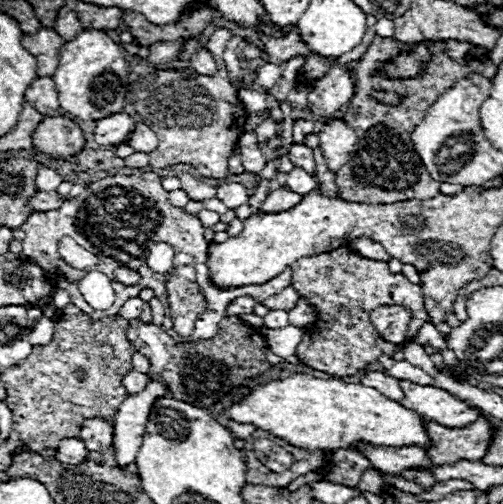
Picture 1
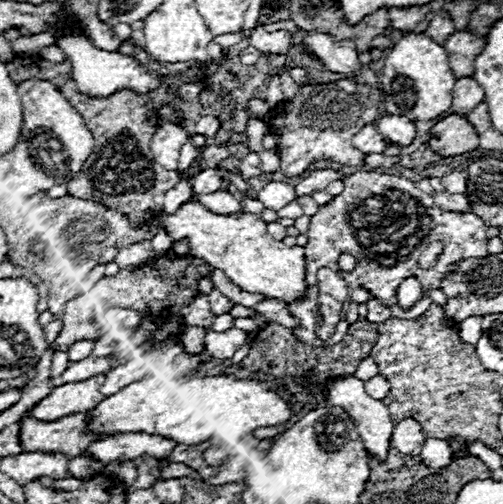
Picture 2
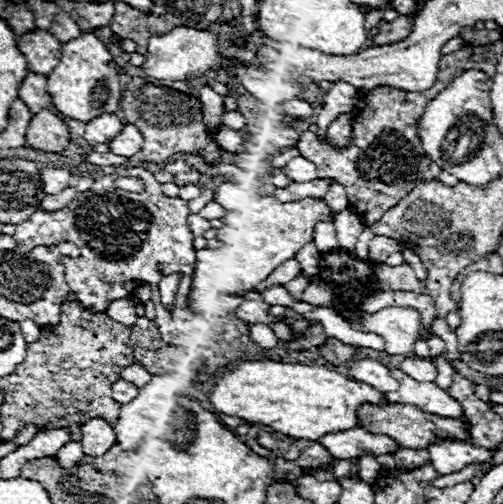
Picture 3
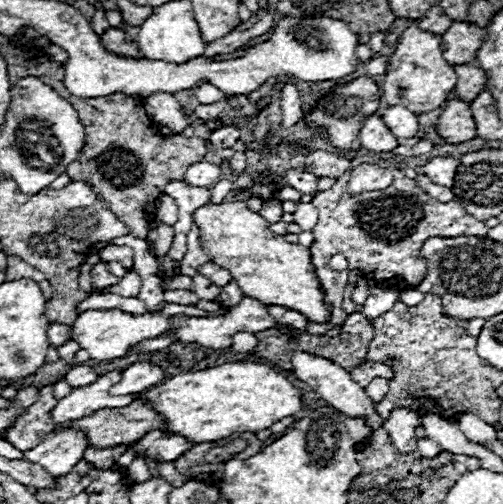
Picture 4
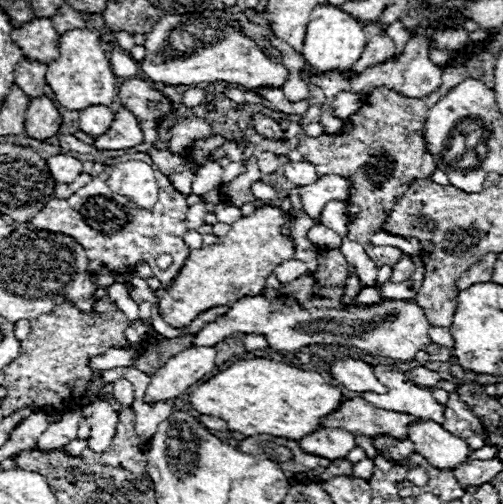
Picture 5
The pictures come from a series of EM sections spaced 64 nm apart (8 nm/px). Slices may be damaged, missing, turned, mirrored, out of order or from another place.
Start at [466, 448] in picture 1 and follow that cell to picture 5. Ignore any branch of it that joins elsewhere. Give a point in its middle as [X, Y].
[364, 420]

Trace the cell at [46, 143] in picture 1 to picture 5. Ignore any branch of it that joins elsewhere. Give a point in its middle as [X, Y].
[43, 121]

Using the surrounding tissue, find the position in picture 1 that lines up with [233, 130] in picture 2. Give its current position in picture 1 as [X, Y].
[273, 126]

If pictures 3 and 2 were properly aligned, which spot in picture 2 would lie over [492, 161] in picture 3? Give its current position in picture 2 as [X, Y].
[15, 173]

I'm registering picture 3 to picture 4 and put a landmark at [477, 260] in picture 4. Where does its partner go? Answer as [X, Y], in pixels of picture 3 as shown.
[23, 266]

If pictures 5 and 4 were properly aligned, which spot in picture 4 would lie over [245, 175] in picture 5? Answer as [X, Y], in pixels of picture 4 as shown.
[257, 175]

